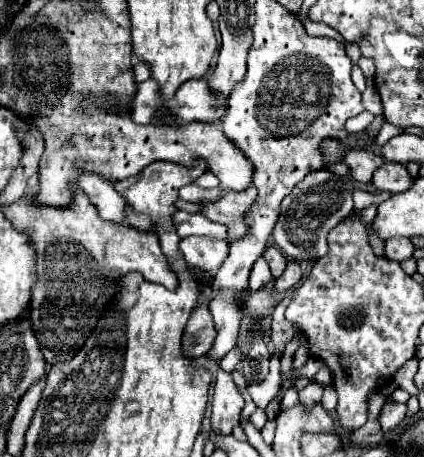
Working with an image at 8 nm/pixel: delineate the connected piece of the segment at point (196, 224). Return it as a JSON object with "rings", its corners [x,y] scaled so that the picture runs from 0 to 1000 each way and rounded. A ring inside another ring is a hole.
{"rings":[[[415,460],[415,468],[406,468],[406,486],[410,486],[415,512],[425,512],[425,521],[491,516],[491,521],[509,521],[509,525],[538,525],[533,521],[533,495],[481,477],[472,464],[448,468],[434,460]]]}

